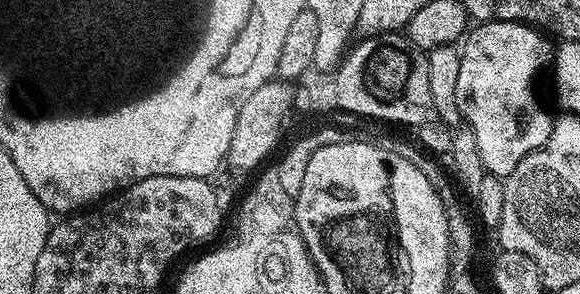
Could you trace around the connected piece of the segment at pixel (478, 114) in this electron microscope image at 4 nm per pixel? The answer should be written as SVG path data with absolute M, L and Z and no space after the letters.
M487 20L471 27L468 35L461 41L460 78L456 82L458 110L465 127L476 138L480 159L484 161L486 171L491 176L504 178L512 174L512 170L520 166L524 157L548 142L552 116L546 113L534 83L551 63L552 44L550 48L549 42L551 43L539 29L528 24L519 24L517 20Z

